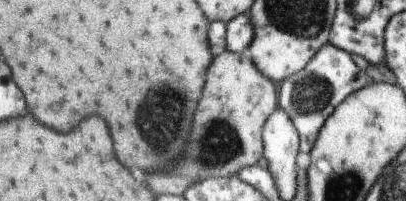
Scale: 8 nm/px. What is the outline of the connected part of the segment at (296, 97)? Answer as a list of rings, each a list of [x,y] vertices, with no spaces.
[[[327,43],[305,65],[301,72],[291,75],[277,85],[278,106],[287,113],[300,138],[300,151],[311,152],[321,127],[333,111],[351,93],[367,86],[370,80],[351,59],[351,54]]]

